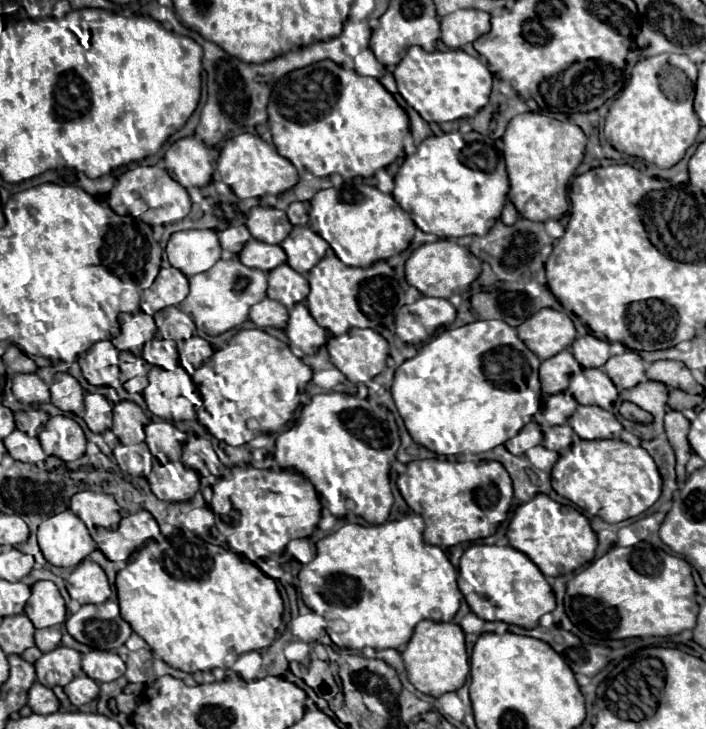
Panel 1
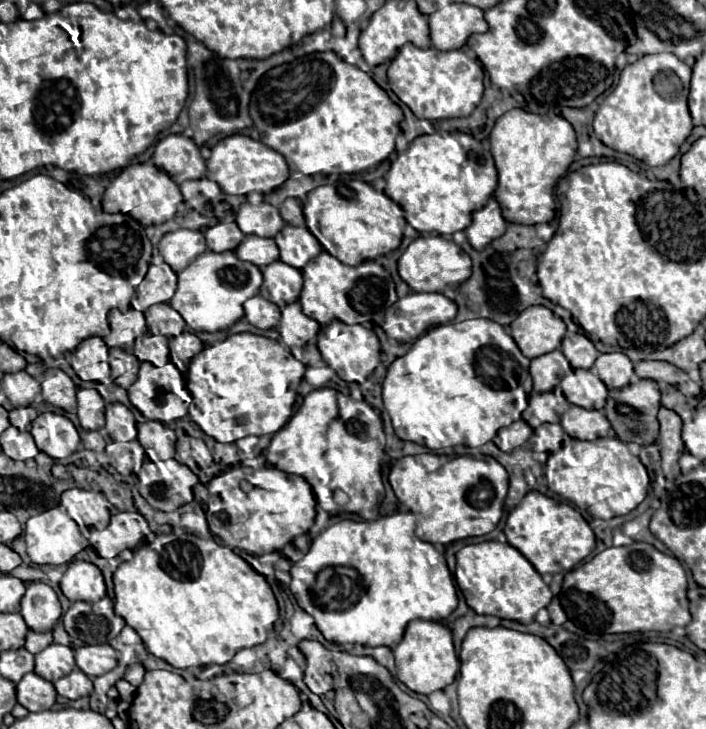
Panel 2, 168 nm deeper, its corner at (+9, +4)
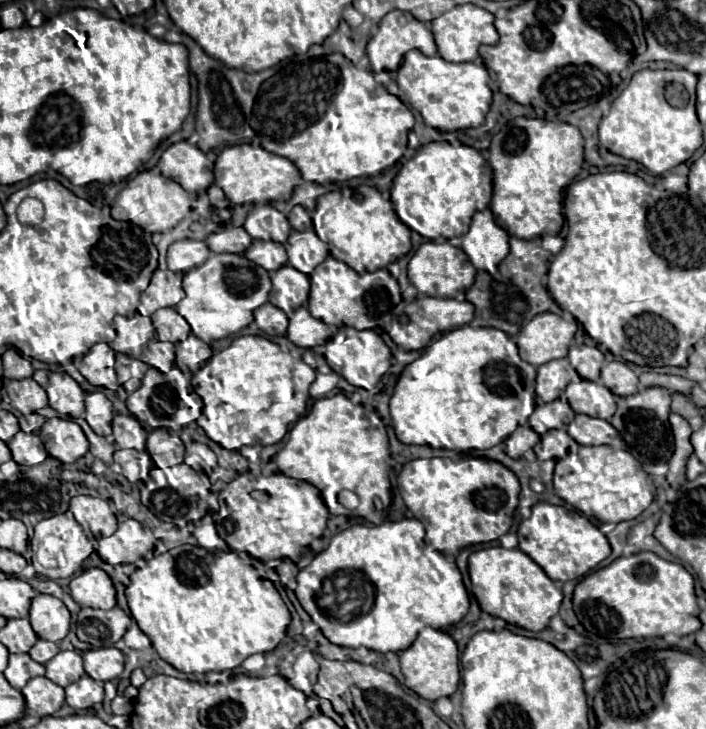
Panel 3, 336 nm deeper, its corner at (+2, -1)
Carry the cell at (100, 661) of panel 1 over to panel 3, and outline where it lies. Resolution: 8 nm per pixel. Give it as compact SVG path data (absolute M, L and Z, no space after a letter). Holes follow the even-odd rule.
M114 646L88 650L88 652L82 654L82 658L84 658L86 674L90 678L94 678L96 682L114 680L124 670L124 654Z

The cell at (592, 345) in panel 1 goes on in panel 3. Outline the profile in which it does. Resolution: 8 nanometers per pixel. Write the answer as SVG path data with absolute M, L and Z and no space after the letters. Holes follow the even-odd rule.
M572 346L568 352L568 360L574 366L574 370L586 378L586 380L598 380L600 378L600 368L604 362L604 356L598 348L594 346Z

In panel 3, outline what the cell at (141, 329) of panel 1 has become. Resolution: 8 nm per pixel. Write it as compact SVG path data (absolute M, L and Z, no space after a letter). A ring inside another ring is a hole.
M139 313L134 318L117 315L114 317L116 338L112 342L112 348L116 353L128 354L132 358L140 358L142 348L148 344L148 340L154 337L154 326L149 317Z

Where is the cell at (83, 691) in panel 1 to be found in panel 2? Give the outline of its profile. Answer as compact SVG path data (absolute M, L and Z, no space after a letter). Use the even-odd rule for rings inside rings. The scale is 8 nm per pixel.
M73 669L69 675L65 675L59 681L55 681L55 689L57 689L57 693L61 697L79 699L79 697L91 695L93 681L81 669Z

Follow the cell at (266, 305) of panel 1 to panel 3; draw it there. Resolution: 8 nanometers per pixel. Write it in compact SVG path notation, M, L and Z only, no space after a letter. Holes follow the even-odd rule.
M262 304L260 308L256 308L254 310L254 322L268 336L286 334L286 328L288 328L286 314L282 310L278 310L276 306L272 306L272 304Z

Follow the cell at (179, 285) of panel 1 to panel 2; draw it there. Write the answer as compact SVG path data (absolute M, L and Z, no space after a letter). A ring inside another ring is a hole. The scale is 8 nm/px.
M151 265L143 283L136 289L136 295L131 301L135 310L144 312L155 303L167 303L177 289L177 275L167 265Z

